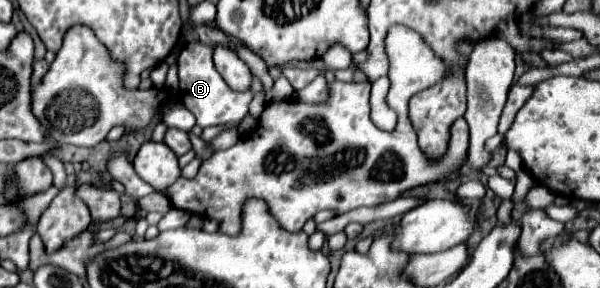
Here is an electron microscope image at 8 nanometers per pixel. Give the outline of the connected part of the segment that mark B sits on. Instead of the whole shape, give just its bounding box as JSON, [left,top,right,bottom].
[178,43,254,127]

